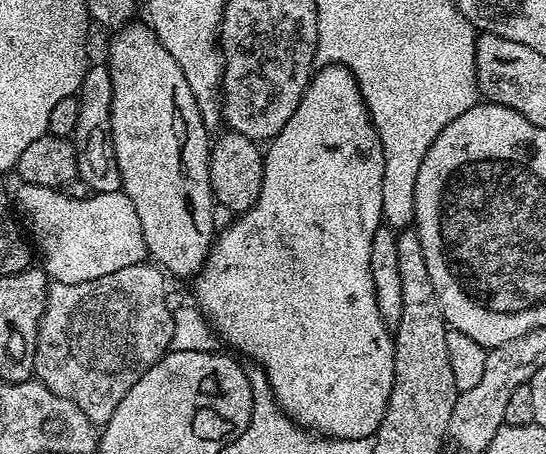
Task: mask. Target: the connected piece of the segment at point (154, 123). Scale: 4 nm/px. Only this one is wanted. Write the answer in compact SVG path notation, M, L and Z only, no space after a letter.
M134 19L110 36L113 38L109 41L107 64L113 84L111 139L121 172L121 189L131 199L135 215L139 215L139 227L143 227L148 256L166 274L174 273L177 277L192 279L201 270L201 264L209 253L209 246L215 240L215 198L209 178L211 131L199 115L197 100L195 95L191 95L187 79L183 79L183 71L179 71L179 63L171 59L171 51L163 47L152 24L142 21Z

